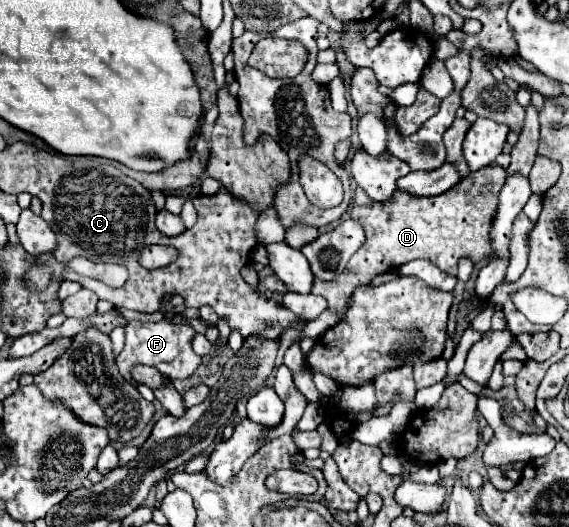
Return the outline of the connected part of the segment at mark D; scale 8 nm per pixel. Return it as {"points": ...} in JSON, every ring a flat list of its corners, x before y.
{"points":[[489,165,489,167,483,167,481,171,469,173,463,181,459,181,451,191,447,191,443,195,417,197,417,195,405,193,405,191,397,191,393,195,393,199,385,201,385,203,373,201,367,193,363,193,357,187,355,197,353,197,353,207,351,207,351,219,365,227,367,243,351,257,347,269,337,279,333,279,333,281,315,279,313,293,323,295,329,301,329,309,341,311,345,307,345,301,353,293,353,289,357,289,359,285,369,285,375,275,395,271,395,269,399,269,399,265,403,265,407,261,429,259,447,275,457,275,457,263,463,257,471,259,473,263,483,261,485,257,489,257,489,225,493,223,493,213,497,213,497,197,499,197,503,181,505,181,505,169,499,165]]}

